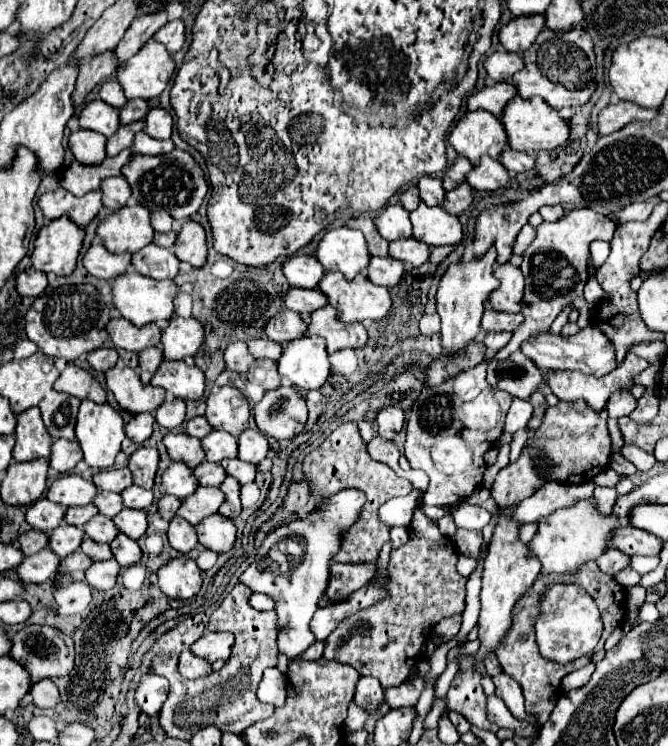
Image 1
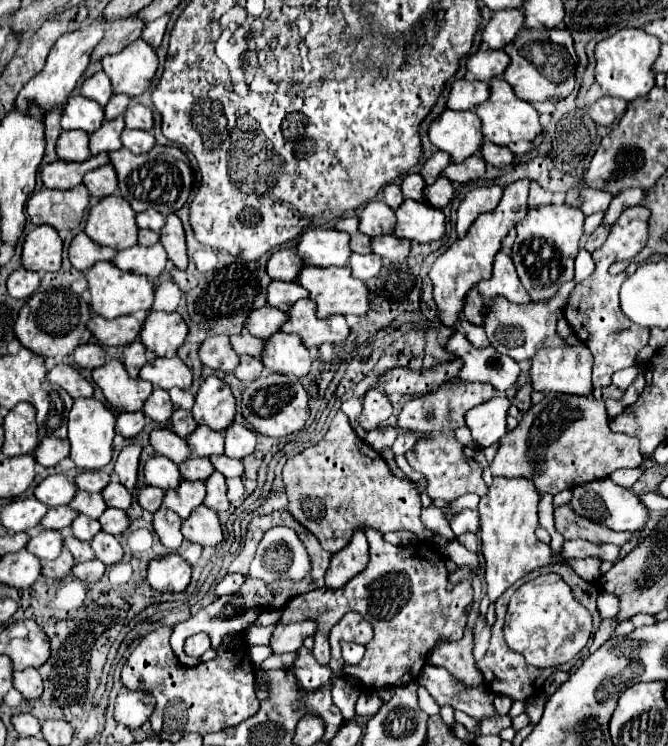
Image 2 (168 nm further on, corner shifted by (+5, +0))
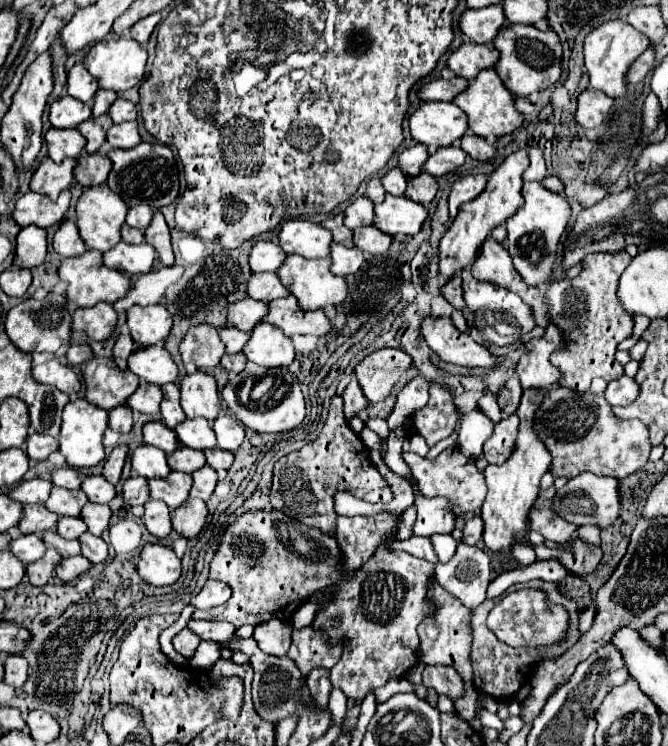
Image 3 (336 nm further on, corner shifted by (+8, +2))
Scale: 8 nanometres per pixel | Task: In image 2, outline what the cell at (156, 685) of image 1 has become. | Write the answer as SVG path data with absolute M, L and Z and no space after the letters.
M121 690L115 700L115 720L129 726L141 728L155 708L155 698L147 696L147 692L127 692Z

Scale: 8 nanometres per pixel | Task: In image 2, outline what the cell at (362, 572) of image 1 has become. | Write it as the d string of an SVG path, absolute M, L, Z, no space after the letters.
M355 530L351 542L341 552L333 554L331 566L325 574L325 586L327 588L343 588L351 576L357 576L367 568L369 562L369 546L363 530Z

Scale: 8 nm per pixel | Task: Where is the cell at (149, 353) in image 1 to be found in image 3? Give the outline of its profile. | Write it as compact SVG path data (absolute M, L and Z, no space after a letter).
M120 334L118 338L116 338L116 344L114 344L114 350L112 350L112 360L116 362L116 366L120 368L120 370L126 370L126 358L128 358L128 354L132 354L134 352L134 342L132 342L132 338L128 336L128 334Z

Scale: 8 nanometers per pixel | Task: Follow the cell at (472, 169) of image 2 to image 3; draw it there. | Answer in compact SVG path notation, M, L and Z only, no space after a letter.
M458 144L444 146L444 150L436 150L436 154L432 154L428 162L424 162L424 170L434 178L438 178L454 172L458 166L464 164L464 160L466 160L466 152L460 150Z

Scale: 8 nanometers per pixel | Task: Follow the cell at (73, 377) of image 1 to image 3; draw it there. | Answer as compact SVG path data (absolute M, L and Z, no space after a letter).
M54 356L48 358L44 364L40 366L32 366L32 378L36 382L42 382L42 384L48 384L48 386L54 386L58 388L60 392L68 394L68 396L76 396L78 390L80 390L80 380L78 376L74 374L74 370L70 366L64 366L60 364Z

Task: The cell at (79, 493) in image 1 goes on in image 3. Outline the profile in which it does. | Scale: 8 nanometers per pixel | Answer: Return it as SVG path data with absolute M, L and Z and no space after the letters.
M28 480L28 482L20 482L18 486L8 490L8 496L20 504L44 504L48 500L48 494L52 490L52 482L48 480Z

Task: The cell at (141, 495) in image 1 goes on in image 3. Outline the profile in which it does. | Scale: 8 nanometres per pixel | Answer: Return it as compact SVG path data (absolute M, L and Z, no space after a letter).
M88 476L80 488L88 496L88 500L96 502L96 504L108 504L116 496L114 486L100 476Z

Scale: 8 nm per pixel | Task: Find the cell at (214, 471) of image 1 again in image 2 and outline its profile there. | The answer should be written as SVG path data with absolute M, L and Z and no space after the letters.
M189 458L183 464L179 464L181 476L187 480L207 480L207 476L211 476L211 472L215 472L213 464L209 462L209 458Z

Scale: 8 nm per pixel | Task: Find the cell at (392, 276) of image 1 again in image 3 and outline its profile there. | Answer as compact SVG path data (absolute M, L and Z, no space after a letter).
M336 242L330 246L330 258L332 258L332 274L336 276L348 276L354 274L364 264L364 254L360 248L346 248Z

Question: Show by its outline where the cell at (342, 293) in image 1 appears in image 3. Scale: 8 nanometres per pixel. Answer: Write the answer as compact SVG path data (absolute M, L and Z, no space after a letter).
M290 254L280 264L280 270L276 270L276 276L290 290L290 294L296 296L302 310L318 310L318 308L326 308L326 306L336 306L346 298L346 290L348 290L346 282L344 282L344 278L334 276L330 272L330 258L306 260L296 254Z

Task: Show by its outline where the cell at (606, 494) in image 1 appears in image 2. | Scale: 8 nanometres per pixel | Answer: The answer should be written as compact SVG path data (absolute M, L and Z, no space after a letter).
M609 478L587 482L587 484L581 484L581 486L573 488L571 508L575 512L579 512L579 516L595 520L599 524L605 524L605 526L609 526L617 532L625 532L625 530L637 532L647 522L647 516L649 516L649 510L639 502L639 498L629 488L617 486Z

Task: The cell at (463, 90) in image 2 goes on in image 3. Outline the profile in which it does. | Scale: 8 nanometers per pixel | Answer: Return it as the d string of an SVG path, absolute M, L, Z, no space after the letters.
M436 78L436 80L430 80L426 82L418 92L416 96L420 100L442 100L442 102L452 102L452 98L460 92L464 92L468 88L468 80L464 78L450 78L450 80L444 80L444 78Z

